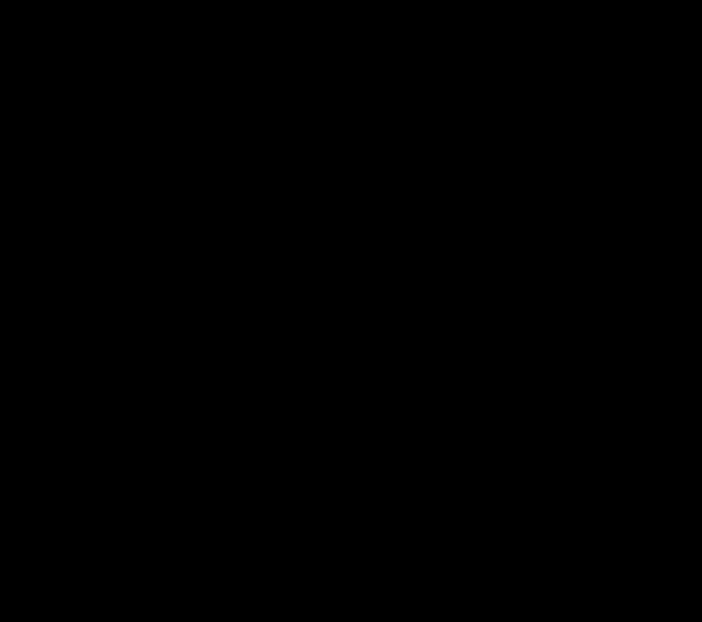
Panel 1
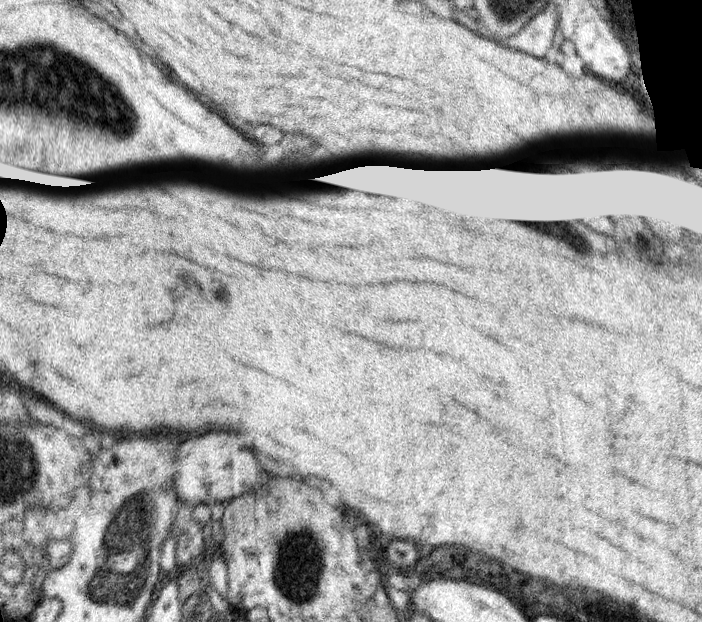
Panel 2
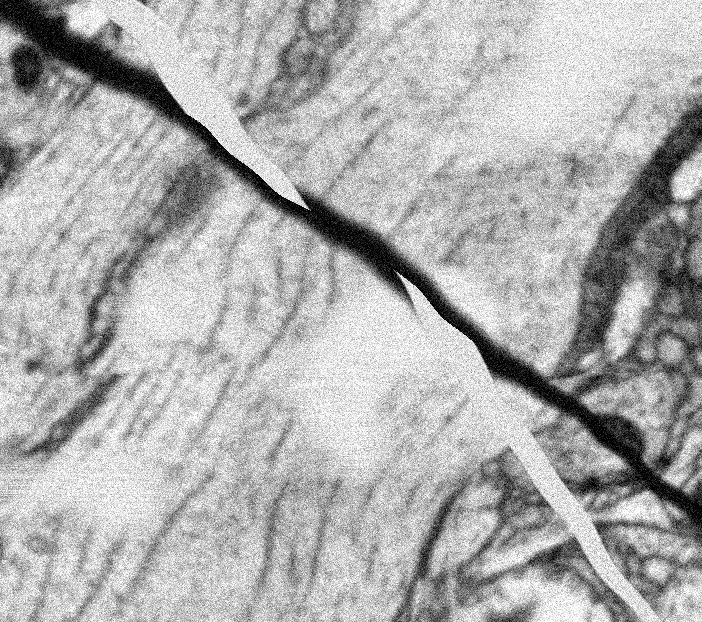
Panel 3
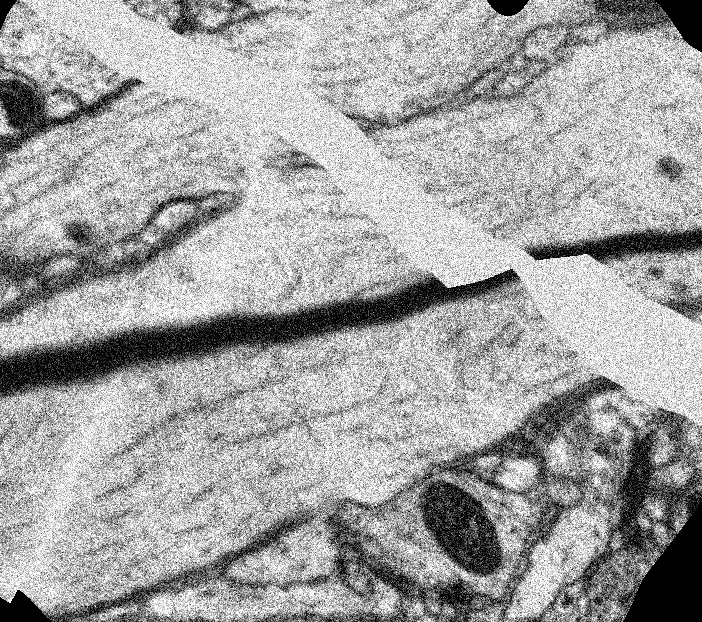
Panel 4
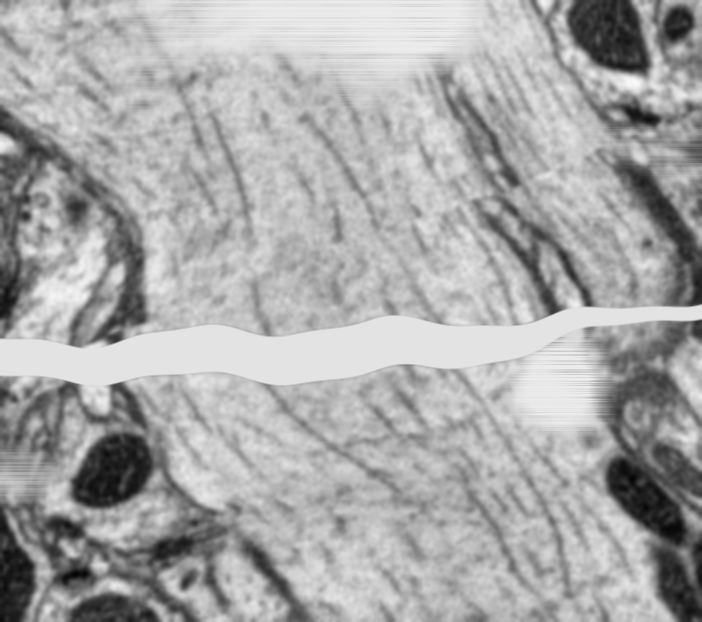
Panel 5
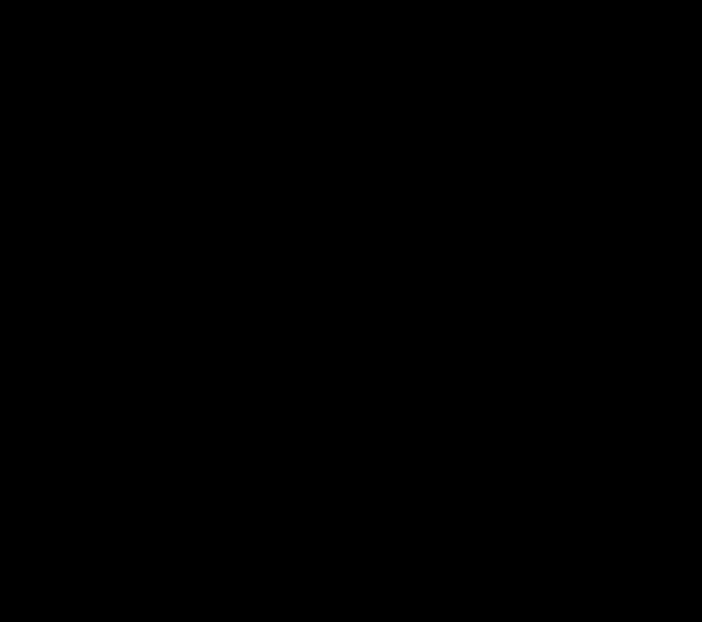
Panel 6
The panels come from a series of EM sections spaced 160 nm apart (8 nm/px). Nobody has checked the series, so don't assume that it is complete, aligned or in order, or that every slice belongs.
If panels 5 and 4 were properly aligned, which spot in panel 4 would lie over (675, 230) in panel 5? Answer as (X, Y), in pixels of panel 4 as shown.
(119, 106)

